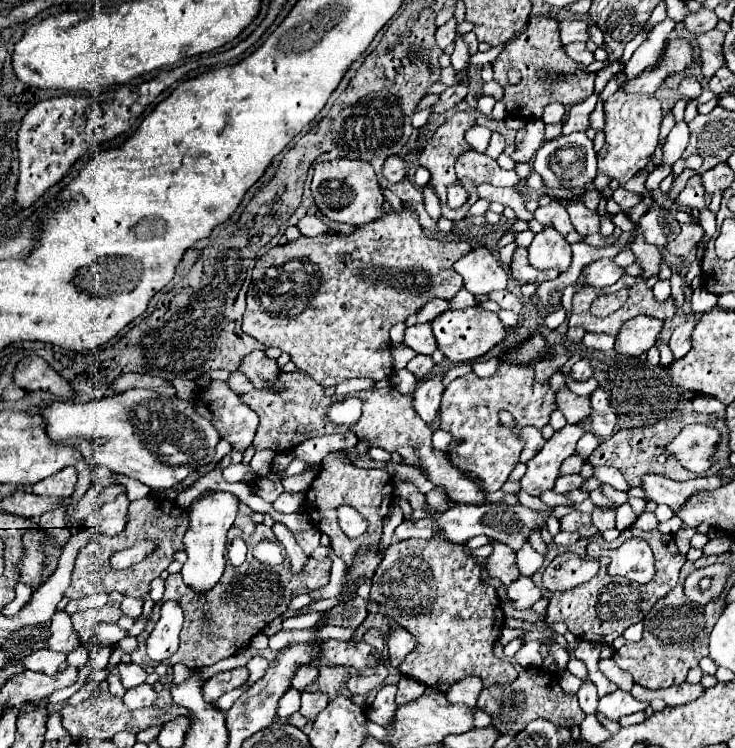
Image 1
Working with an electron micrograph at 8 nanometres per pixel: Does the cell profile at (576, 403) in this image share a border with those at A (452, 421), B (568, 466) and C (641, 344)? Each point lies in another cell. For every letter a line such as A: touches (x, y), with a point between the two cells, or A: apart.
A: touches (553, 392)
B: apart
C: apart

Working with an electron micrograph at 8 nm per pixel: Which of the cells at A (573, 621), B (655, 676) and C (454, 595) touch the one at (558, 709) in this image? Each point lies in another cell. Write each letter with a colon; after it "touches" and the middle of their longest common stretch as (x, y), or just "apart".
A: apart
B: apart
C: touches (499, 684)

